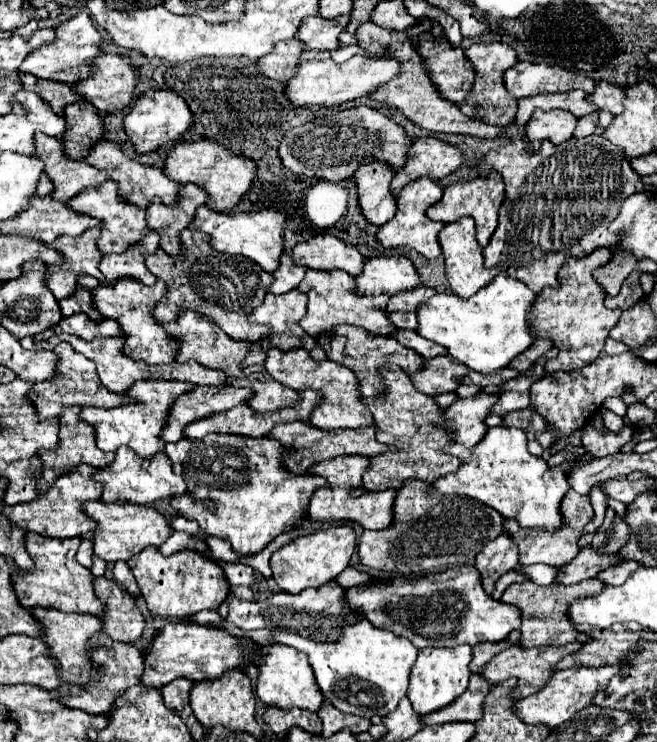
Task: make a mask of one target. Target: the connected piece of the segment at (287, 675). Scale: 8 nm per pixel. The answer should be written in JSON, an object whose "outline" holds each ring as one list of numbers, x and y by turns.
{"outline":[[269,646,269,648,259,648,255,652,253,662,259,668,255,694,265,704,273,704,279,708,305,708,317,712,317,708,321,708,321,704,325,702,321,692,317,692,313,670,309,668,309,660,303,652,289,646]]}

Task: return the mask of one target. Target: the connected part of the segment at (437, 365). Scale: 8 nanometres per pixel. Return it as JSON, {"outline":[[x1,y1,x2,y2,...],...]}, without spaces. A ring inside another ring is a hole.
{"outline":[[437,356,423,360,421,370,417,374,409,374,413,386,421,390,427,396,437,396,437,394,447,394,455,392,459,386,455,382,457,376,465,376,469,370,461,368,461,364,453,364,447,356]]}

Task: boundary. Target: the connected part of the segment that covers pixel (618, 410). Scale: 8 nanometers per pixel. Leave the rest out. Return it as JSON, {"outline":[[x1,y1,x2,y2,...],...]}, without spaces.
{"outline":[[609,397,603,402,602,406,608,410,614,412,615,414,617,414,620,417,626,416,627,407,628,407,623,402,621,397]]}

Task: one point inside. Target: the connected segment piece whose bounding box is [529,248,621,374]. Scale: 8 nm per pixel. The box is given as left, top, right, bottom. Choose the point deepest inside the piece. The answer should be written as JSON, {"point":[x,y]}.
{"point":[573,316]}

